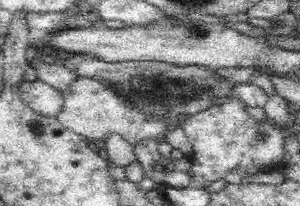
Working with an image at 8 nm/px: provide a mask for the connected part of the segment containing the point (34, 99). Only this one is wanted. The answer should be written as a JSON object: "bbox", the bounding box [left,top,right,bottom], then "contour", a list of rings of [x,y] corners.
{"bbox":[21,79,64,118],"contour":[[[37,79],[21,84],[21,97],[33,111],[48,118],[56,118],[64,111],[64,94],[52,85]]]}

